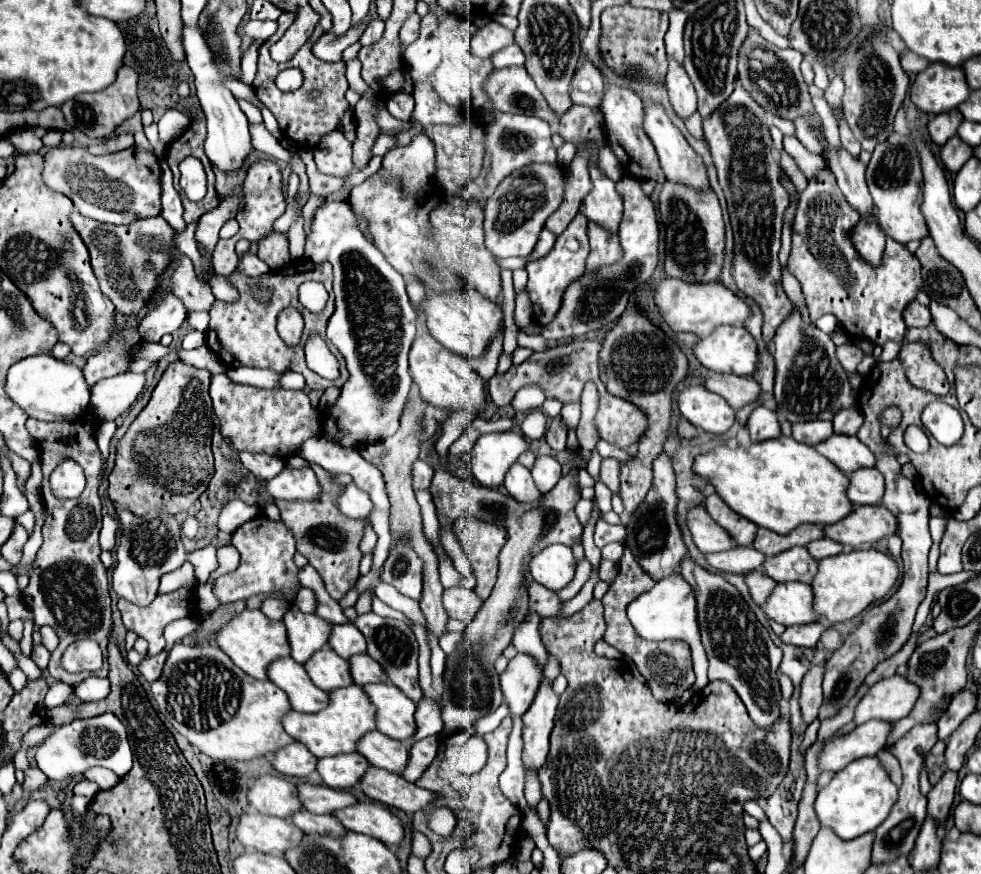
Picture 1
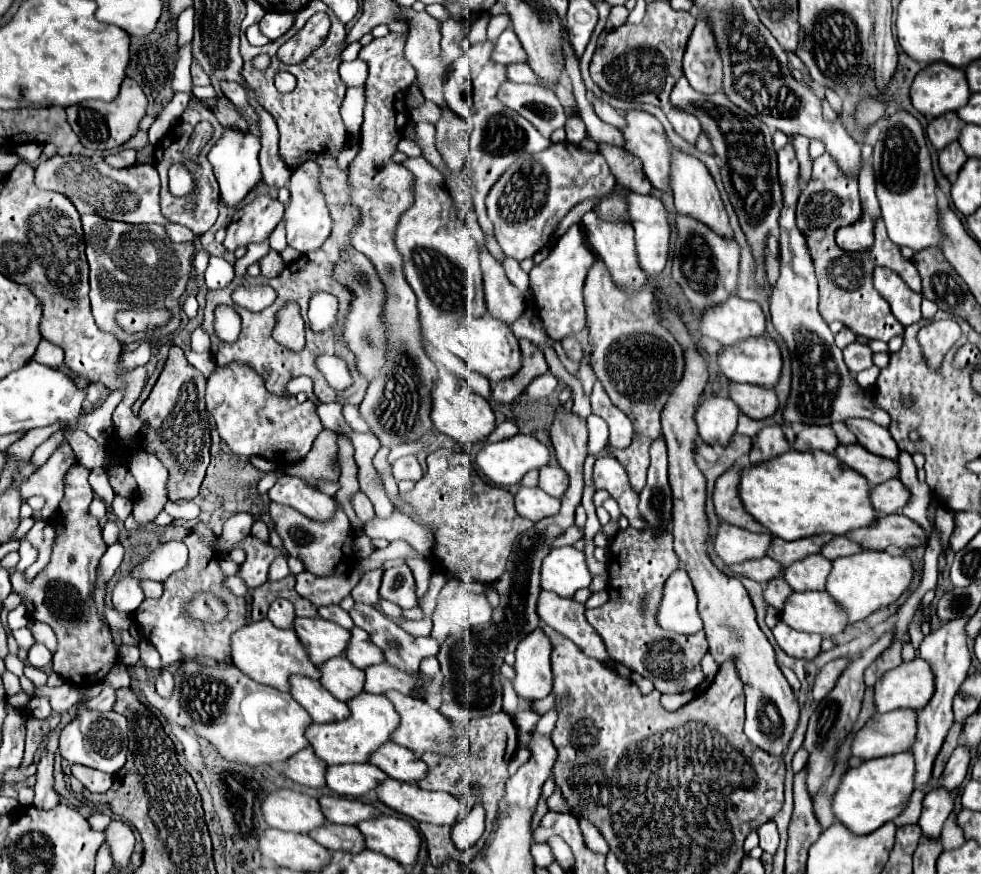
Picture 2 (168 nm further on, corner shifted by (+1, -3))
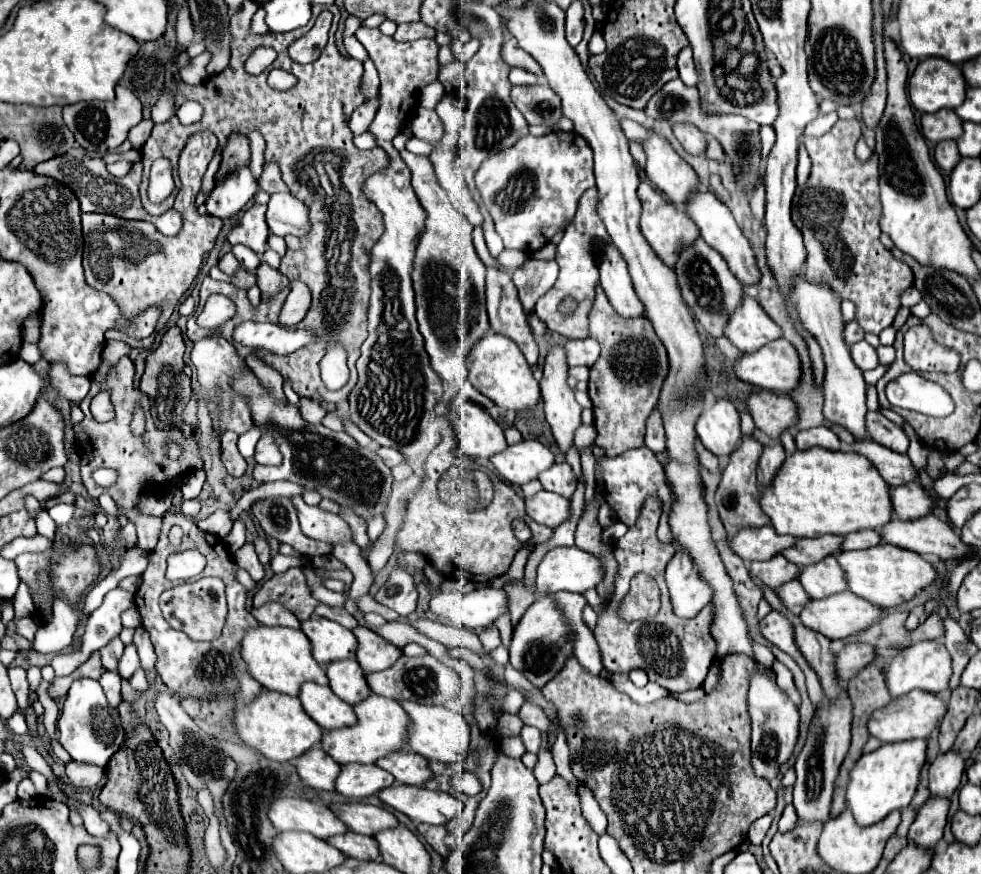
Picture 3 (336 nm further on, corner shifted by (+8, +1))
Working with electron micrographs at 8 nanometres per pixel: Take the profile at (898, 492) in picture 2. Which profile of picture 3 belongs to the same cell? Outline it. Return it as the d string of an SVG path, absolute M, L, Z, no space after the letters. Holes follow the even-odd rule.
M916 483L890 487L890 499L894 515L900 519L916 519L932 513L934 497Z

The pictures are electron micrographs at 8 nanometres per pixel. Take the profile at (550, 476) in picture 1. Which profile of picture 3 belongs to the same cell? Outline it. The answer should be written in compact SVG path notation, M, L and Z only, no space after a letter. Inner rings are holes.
M554 463L550 469L542 471L538 481L542 483L542 487L546 491L558 493L562 497L570 497L572 491L576 491L576 483L574 483L574 473L570 469L568 463Z

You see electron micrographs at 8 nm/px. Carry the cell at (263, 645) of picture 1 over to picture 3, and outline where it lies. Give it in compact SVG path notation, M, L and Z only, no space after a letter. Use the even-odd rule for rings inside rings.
M250 627L246 629L242 637L242 659L246 661L248 673L266 689L286 693L286 695L298 695L300 685L306 681L314 681L320 685L326 685L326 673L324 669L314 661L312 651L310 651L310 641L304 637L300 629L290 629L290 627Z

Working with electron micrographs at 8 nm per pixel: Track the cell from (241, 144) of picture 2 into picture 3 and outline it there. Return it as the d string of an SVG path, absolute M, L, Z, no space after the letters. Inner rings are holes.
M248 165L234 169L224 177L222 183L214 187L206 201L206 209L210 215L228 219L236 215L258 191L258 183Z

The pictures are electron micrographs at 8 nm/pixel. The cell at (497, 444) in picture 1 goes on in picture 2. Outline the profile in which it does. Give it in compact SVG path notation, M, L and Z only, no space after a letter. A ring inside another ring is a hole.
M519 433L519 435L511 437L511 439L485 445L477 455L477 465L479 465L481 473L483 473L483 477L491 485L509 487L509 485L521 483L525 473L529 473L533 469L543 469L545 465L549 465L549 449L543 443L539 443L535 437Z

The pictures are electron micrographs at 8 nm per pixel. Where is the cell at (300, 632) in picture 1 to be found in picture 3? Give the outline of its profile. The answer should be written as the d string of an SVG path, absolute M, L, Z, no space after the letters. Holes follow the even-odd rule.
M310 617L300 623L300 629L312 643L312 655L320 665L328 661L348 659L356 653L356 637L350 629L338 625L336 621Z

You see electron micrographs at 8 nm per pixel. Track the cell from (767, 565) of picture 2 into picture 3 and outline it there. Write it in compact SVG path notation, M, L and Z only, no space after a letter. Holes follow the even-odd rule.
M776 555L768 561L752 561L750 563L750 575L760 581L762 585L776 589L786 581L796 579L798 575L798 567L792 565L788 559L784 559L782 555Z

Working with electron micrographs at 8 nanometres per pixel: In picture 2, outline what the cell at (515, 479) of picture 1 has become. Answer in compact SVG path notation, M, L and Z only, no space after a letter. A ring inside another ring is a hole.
M521 485L521 489L515 495L515 507L517 507L519 515L523 515L525 519L531 519L533 523L559 513L559 505L561 505L559 499L549 497L539 487L529 489L529 487Z

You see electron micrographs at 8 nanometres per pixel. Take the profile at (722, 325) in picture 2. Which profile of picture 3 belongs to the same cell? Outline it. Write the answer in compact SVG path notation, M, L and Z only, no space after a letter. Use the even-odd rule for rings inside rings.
M744 297L736 311L730 315L724 327L724 335L742 353L752 353L760 349L760 345L778 339L782 333L780 327L764 313L764 309L760 309L756 299Z

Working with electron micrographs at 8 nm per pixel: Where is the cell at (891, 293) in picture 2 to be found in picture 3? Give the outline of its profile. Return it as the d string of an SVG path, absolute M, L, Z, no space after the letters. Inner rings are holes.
M910 287L910 289L906 289L906 291L902 291L900 293L900 307L914 307L918 301L922 299L922 295L920 295L920 291L916 289L916 287Z

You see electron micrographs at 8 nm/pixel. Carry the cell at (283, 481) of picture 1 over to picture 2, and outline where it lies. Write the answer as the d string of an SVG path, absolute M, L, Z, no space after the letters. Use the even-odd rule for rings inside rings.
M281 475L269 489L269 499L289 505L313 521L329 521L337 509L335 499L307 487L299 477Z

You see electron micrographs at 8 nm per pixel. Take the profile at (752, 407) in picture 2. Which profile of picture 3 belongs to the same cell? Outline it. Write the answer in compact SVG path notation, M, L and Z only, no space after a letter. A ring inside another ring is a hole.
M772 391L752 393L746 397L746 407L756 427L772 439L778 439L784 429L796 423L796 405L786 395L776 395Z

